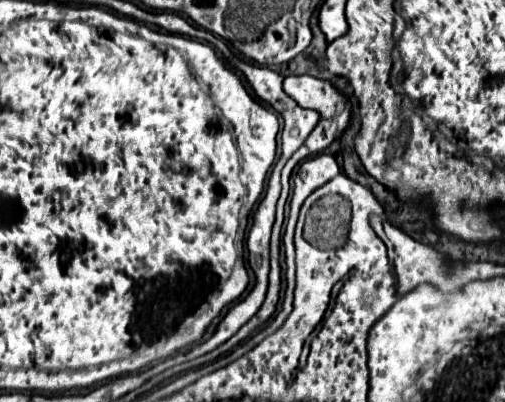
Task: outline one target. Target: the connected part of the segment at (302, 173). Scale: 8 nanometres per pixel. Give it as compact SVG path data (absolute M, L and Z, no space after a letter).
M315 155L313 159L307 159L301 163L297 175L295 175L295 187L293 187L293 199L291 199L291 213L289 213L289 221L285 231L293 233L295 231L295 223L297 223L297 215L299 209L303 205L303 201L321 185L325 185L327 181L331 181L333 177L339 175L339 165L331 155Z

